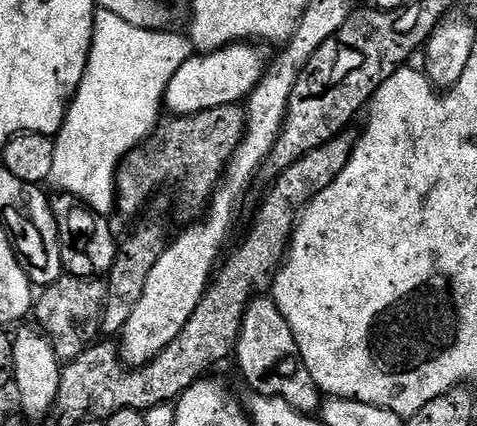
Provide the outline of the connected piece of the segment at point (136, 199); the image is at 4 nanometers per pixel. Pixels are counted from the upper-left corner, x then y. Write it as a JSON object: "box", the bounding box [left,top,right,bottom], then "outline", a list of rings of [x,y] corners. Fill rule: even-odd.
{"box":[116,104,245,218],"outline":[[[234,104],[205,108],[193,116],[161,119],[151,136],[121,162],[116,172],[116,208],[136,218],[155,192],[176,188],[190,207],[203,209],[216,193],[234,150],[242,142],[245,119],[245,109]]]}

